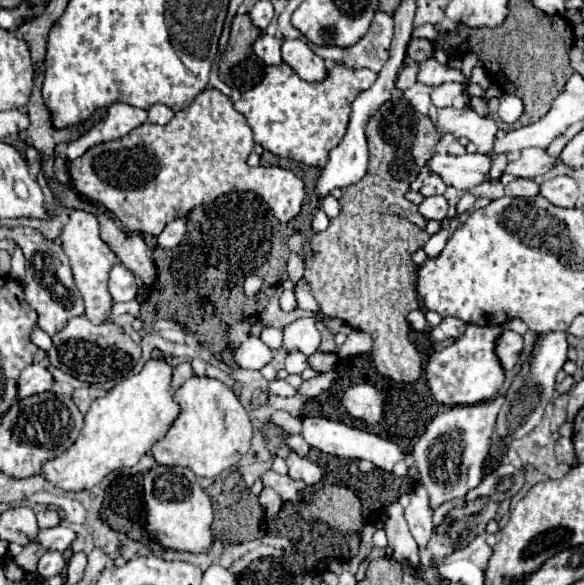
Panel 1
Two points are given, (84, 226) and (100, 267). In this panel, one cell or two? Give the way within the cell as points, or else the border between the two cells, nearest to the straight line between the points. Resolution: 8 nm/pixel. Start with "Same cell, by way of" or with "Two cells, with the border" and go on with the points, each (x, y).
Same cell, by way of (81, 247)

